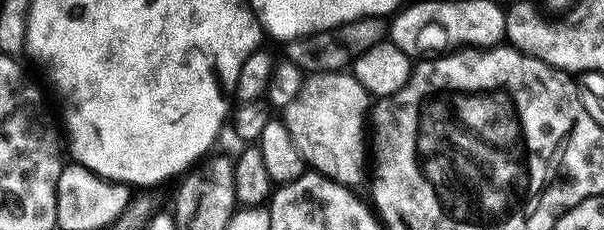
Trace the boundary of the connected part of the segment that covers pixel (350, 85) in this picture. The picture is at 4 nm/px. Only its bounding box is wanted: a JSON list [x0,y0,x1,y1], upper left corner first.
[281,71,370,188]

